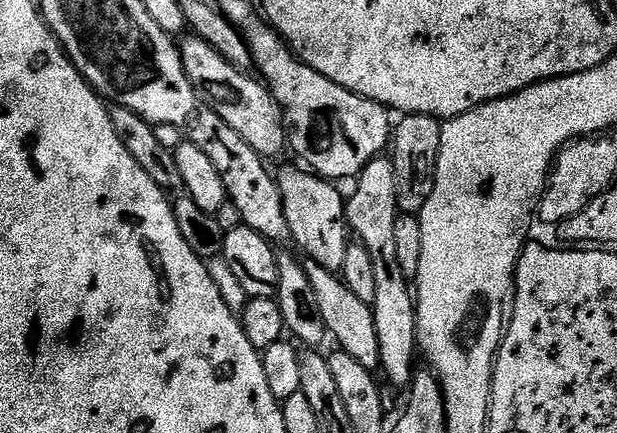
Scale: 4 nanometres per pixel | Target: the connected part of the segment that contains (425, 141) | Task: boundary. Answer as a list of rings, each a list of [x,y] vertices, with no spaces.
[[[408,113],[400,116],[393,125],[393,160],[395,162],[395,182],[397,183],[397,203],[403,215],[417,215],[425,207],[429,195],[433,195],[437,159],[441,149],[440,118]]]

